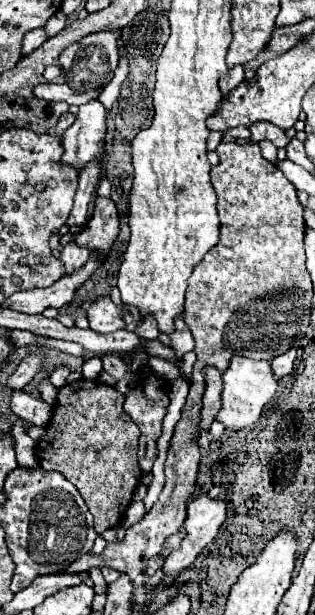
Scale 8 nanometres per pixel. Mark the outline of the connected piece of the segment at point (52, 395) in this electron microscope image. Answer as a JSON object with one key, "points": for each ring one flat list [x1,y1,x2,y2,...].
{"points":[[44,379,40,385,38,385,38,389,40,389,40,395,42,395,42,399,48,403,48,405,54,405,56,403,56,397,58,397,58,389,48,381,48,379]]}

